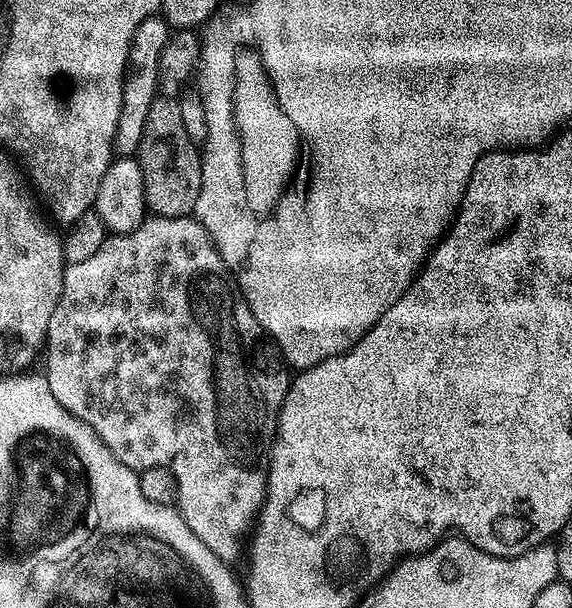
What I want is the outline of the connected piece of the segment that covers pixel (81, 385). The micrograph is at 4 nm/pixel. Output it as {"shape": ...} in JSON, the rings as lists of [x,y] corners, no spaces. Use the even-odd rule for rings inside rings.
{"shape":[[[150,215],[147,216],[145,221],[140,223],[140,227],[136,227],[130,233],[115,233],[107,236],[106,241],[100,243],[99,249],[95,251],[89,259],[83,259],[81,263],[67,265],[66,269],[62,272],[60,299],[54,304],[52,319],[48,319],[48,331],[46,332],[46,343],[44,346],[44,361],[45,357],[46,370],[44,370],[44,376],[48,387],[52,391],[52,395],[56,395],[56,403],[60,403],[60,407],[67,409],[72,416],[83,421],[88,427],[92,427],[92,431],[96,431],[96,435],[106,444],[108,451],[112,451],[112,455],[116,455],[116,459],[120,459],[120,463],[124,463],[130,469],[135,471],[141,471],[148,467],[164,467],[165,469],[170,469],[172,475],[176,475],[176,479],[178,480],[178,500],[176,502],[176,508],[178,512],[181,513],[184,523],[188,523],[188,527],[192,527],[192,531],[196,531],[196,539],[200,539],[200,543],[204,543],[204,547],[208,547],[208,551],[212,551],[221,561],[227,563],[233,562],[233,557],[238,553],[238,540],[241,539],[245,531],[247,534],[247,531],[251,528],[252,522],[255,520],[261,508],[262,500],[266,497],[266,472],[270,470],[270,446],[274,444],[274,432],[278,426],[278,412],[284,403],[284,395],[290,386],[292,373],[286,362],[283,361],[281,353],[278,352],[278,346],[266,336],[266,332],[262,330],[260,323],[256,323],[256,315],[252,315],[248,303],[243,299],[242,292],[238,289],[238,284],[236,284],[234,277],[228,271],[224,259],[220,259],[220,255],[212,243],[208,231],[204,231],[204,227],[201,223],[193,216],[155,217]]]}

